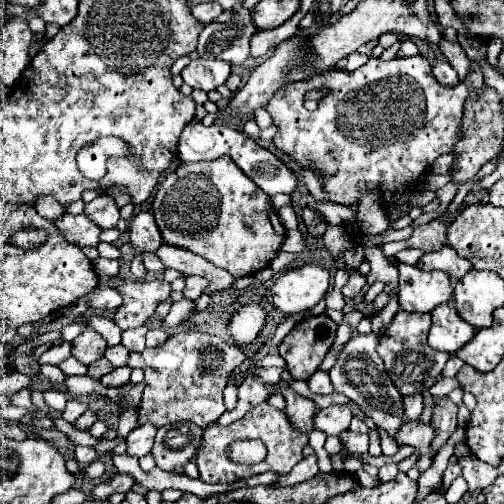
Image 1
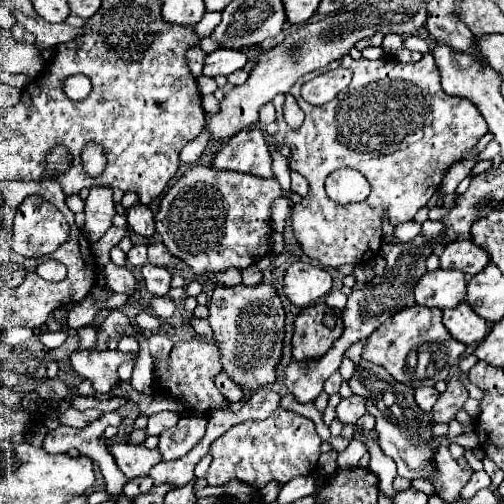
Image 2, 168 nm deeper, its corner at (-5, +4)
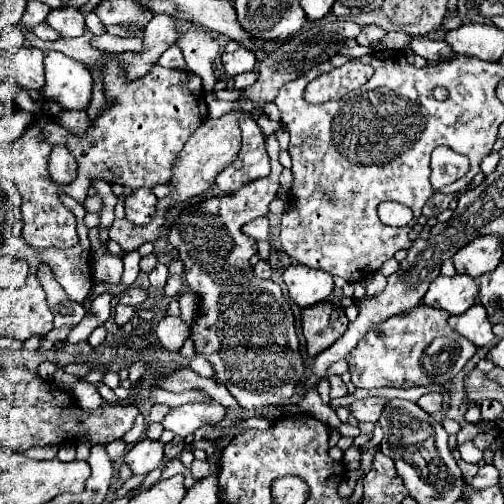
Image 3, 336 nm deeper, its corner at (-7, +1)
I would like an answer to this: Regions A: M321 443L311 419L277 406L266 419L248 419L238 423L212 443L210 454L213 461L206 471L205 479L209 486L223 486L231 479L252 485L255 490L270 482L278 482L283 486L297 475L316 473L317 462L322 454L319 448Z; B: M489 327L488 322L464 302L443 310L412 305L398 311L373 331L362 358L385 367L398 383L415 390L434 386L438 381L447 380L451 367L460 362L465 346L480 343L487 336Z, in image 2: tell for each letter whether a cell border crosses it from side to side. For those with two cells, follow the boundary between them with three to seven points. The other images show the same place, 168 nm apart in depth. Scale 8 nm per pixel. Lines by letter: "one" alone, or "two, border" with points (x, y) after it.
A: one
B: two, border (442, 310), (441, 321), (445, 329), (451, 337), (465, 345)

